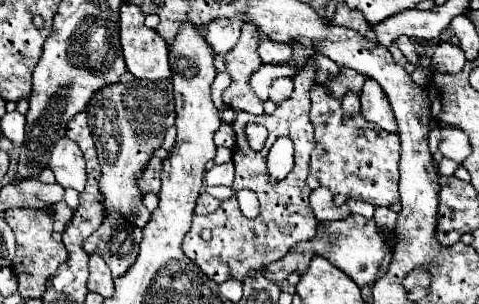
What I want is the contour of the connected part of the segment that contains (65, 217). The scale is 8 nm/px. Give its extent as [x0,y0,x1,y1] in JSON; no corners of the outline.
[50,202,72,240]

